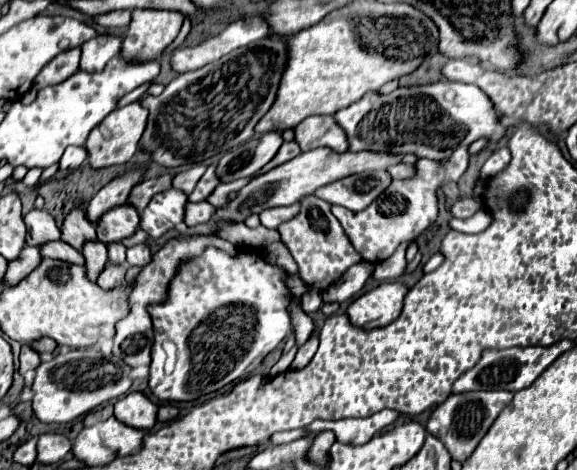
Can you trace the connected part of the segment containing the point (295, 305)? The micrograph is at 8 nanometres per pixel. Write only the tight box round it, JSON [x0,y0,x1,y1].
[288,298,314,346]

